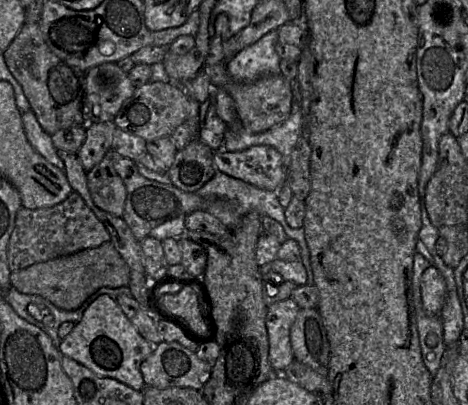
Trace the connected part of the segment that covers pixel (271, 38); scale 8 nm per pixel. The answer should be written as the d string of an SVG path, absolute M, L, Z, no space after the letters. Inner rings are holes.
M278 30L270 31L255 44L228 60L228 73L241 82L253 82L264 76L282 74L281 57L276 50L278 41Z

